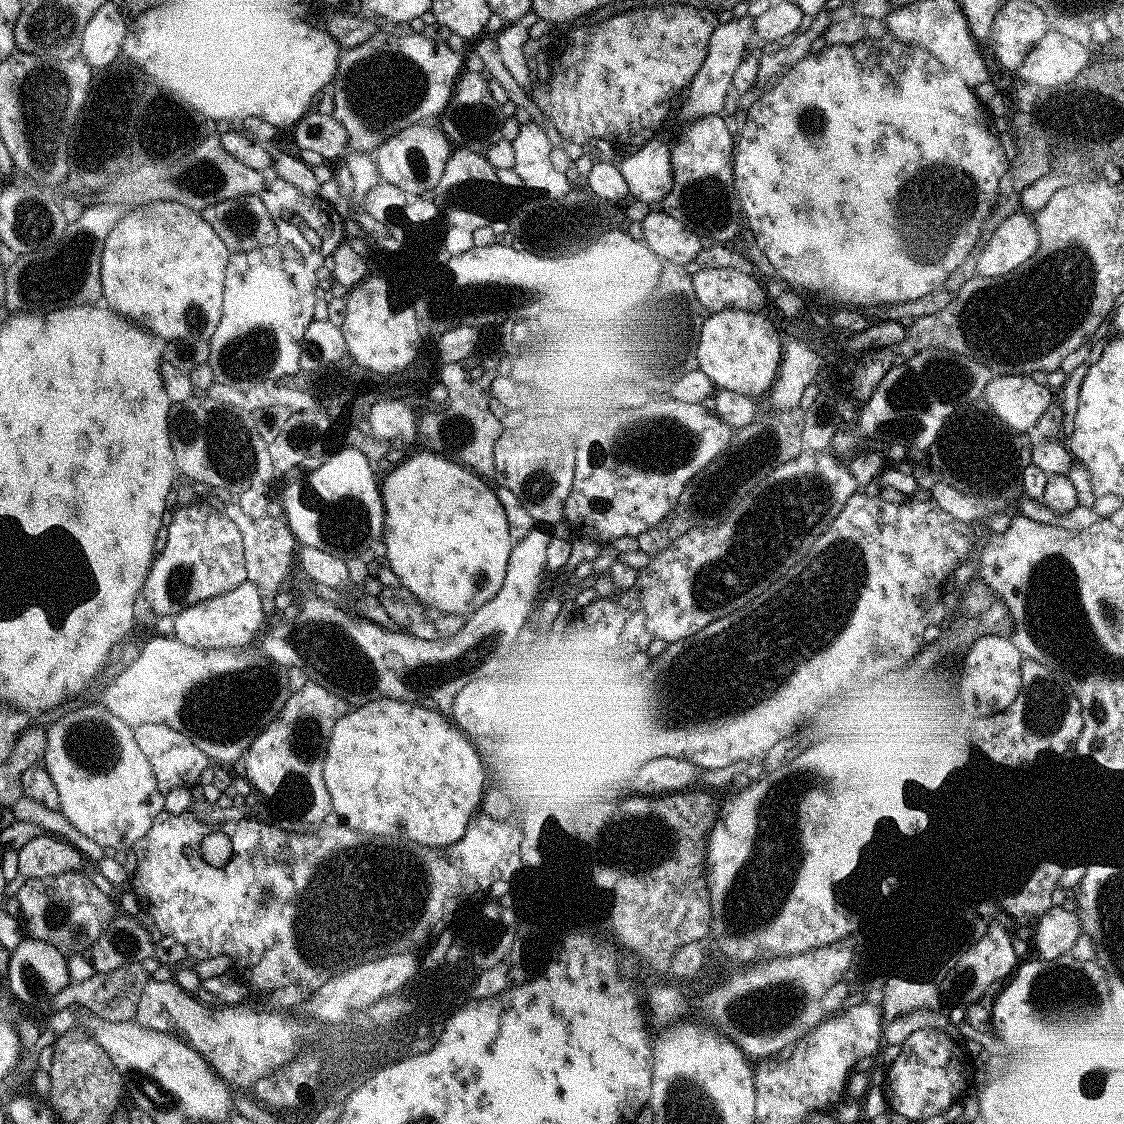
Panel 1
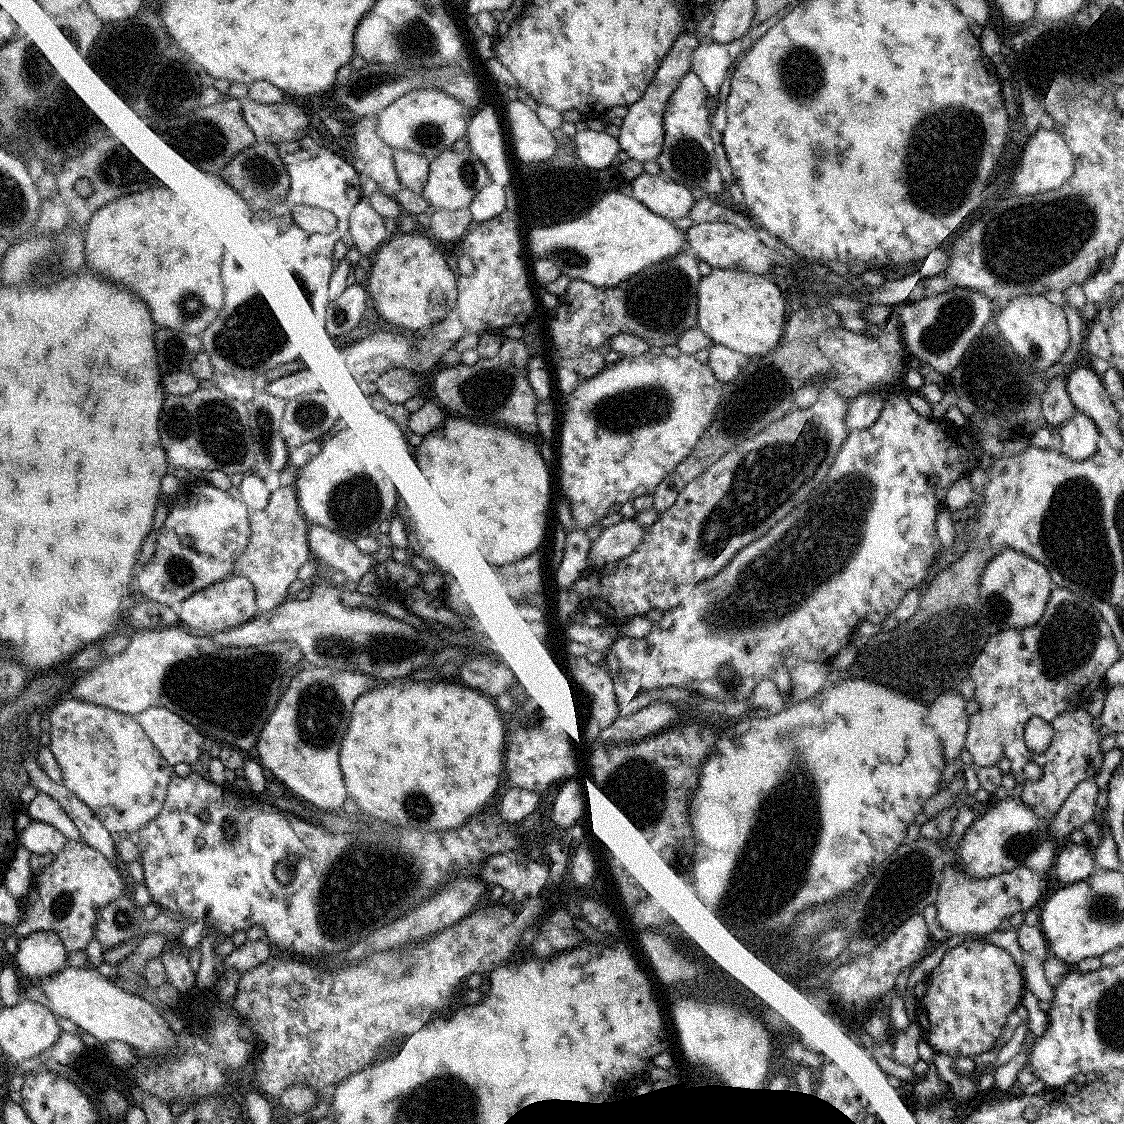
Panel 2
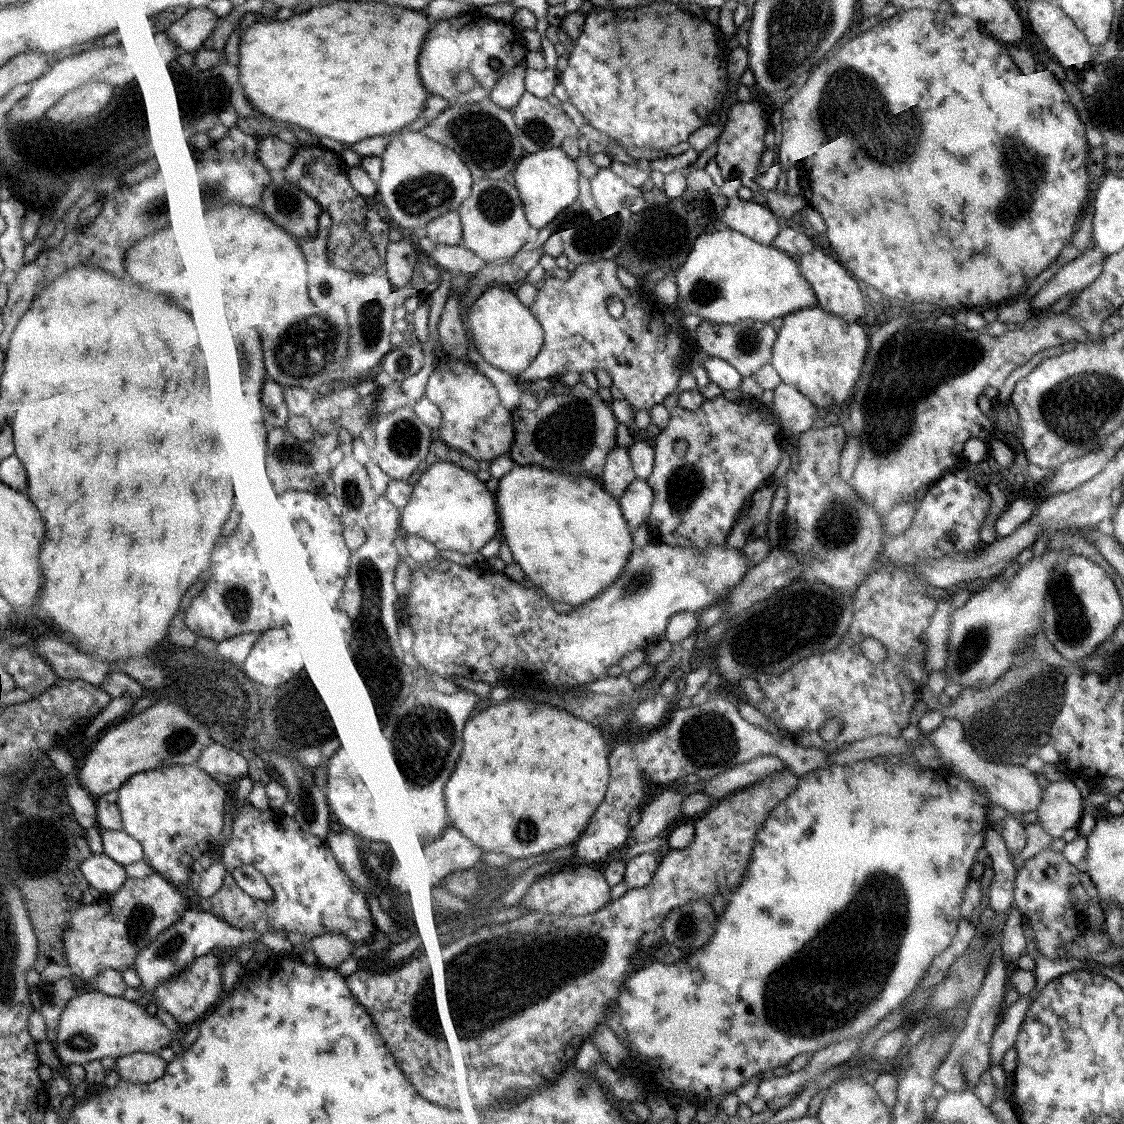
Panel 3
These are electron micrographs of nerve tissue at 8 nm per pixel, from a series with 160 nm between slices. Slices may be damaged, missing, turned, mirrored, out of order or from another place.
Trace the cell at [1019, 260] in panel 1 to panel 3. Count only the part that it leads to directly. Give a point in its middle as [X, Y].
[1119, 208]

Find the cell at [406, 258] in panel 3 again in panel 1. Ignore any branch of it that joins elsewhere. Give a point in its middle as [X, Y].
[350, 268]

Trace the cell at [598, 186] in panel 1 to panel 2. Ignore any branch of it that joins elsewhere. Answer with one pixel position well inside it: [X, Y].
[597, 148]

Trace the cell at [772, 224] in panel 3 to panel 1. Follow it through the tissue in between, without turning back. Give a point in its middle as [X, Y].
[667, 237]

